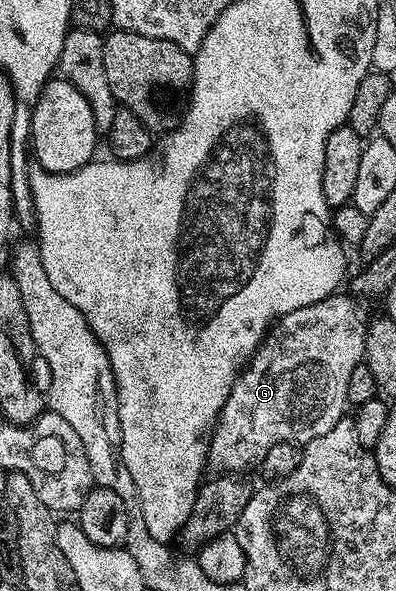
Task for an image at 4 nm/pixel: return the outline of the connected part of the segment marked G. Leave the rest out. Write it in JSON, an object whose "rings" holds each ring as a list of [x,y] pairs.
{"rings":[[[345,292],[329,297],[295,312],[287,312],[269,327],[264,340],[253,357],[238,374],[221,414],[207,438],[207,466],[217,474],[240,475],[253,465],[264,463],[267,452],[280,442],[304,444],[331,432],[335,424],[346,417],[345,406],[350,405],[351,372],[362,365],[365,357],[366,319],[361,319],[358,299]]]}

